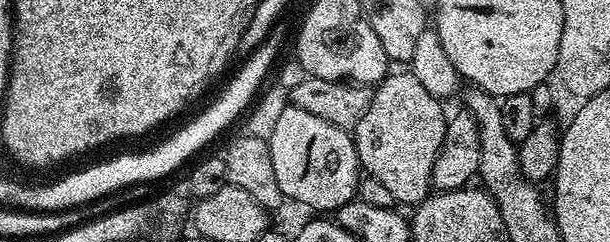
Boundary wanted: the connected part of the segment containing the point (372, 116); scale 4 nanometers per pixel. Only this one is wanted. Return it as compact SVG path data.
M389 73L385 75L381 83L375 84L370 105L366 113L362 113L362 117L356 122L354 138L360 166L367 174L378 177L382 185L386 185L386 189L394 196L397 204L417 205L423 202L433 190L434 161L438 157L444 134L448 128L448 119L446 114L444 115L443 106L445 104L431 96L429 90L411 73L404 73L404 75Z

